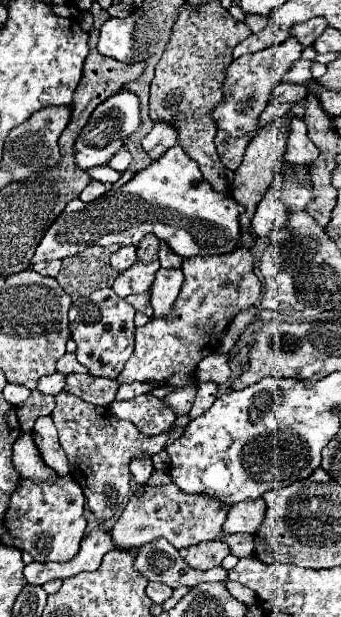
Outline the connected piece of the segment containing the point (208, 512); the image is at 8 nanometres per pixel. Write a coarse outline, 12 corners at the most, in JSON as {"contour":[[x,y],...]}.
{"contour":[[173,483],[141,485],[111,533],[131,551],[221,539],[253,555],[253,535],[221,533],[227,507]]}

